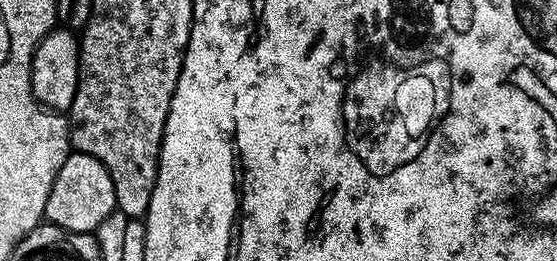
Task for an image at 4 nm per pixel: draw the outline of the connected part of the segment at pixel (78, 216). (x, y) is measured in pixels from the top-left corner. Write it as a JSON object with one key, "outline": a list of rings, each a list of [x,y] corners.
{"outline":[[[84,152],[68,153],[61,169],[54,179],[53,189],[46,199],[44,219],[53,225],[61,226],[70,232],[85,233],[99,228],[101,222],[116,211],[116,191],[113,190],[113,180],[105,166],[91,155]]]}

